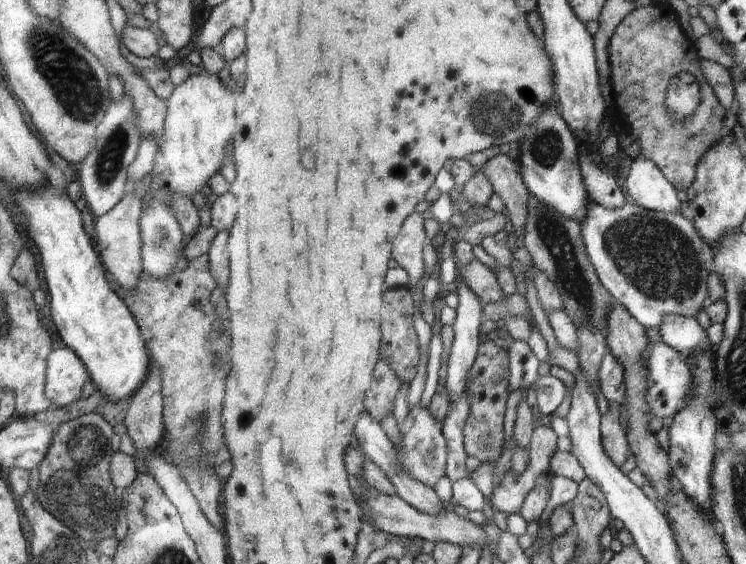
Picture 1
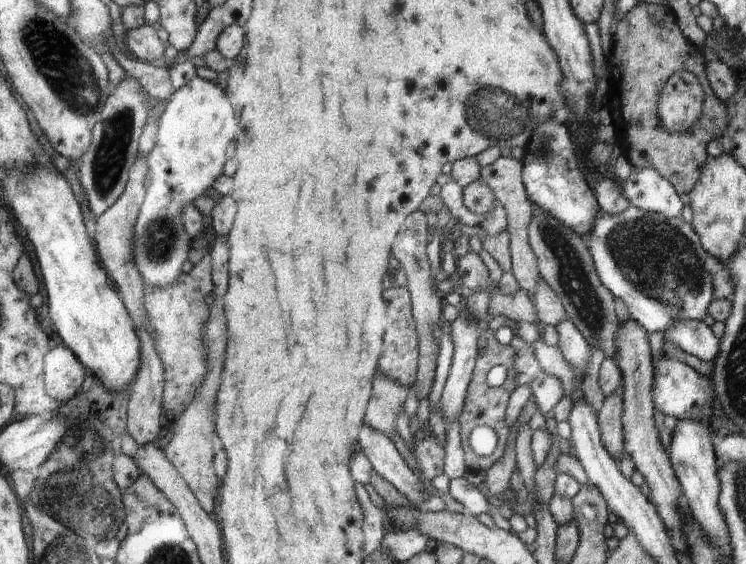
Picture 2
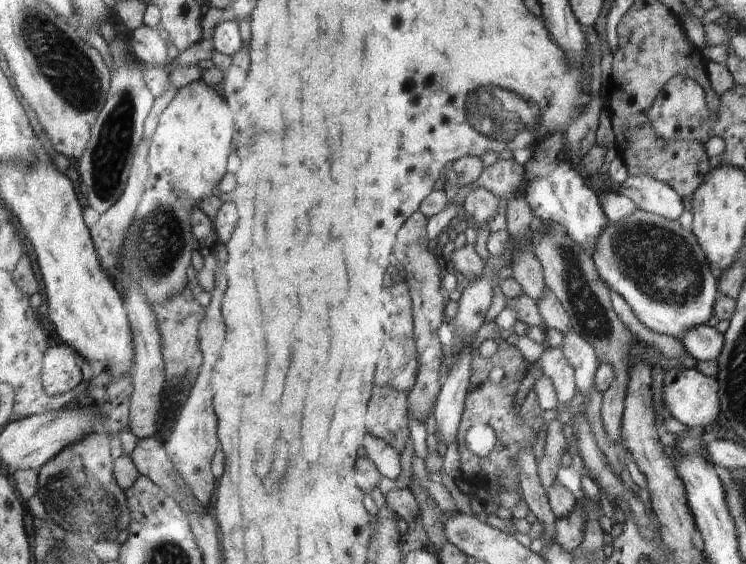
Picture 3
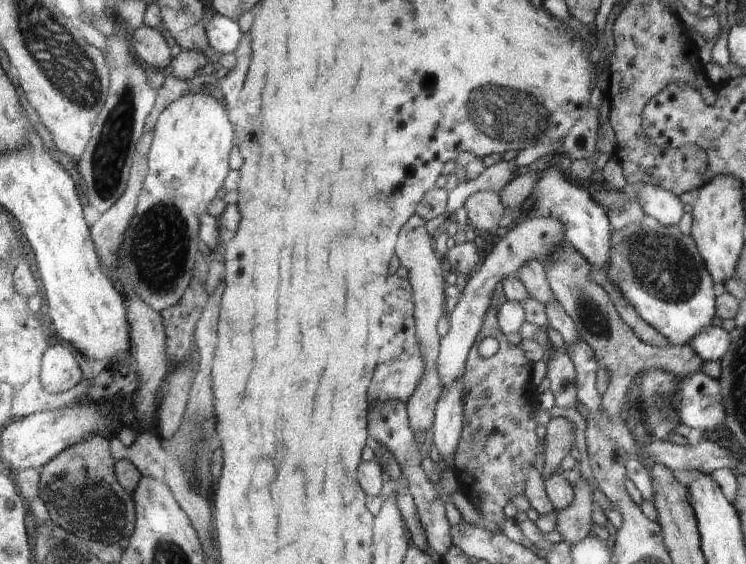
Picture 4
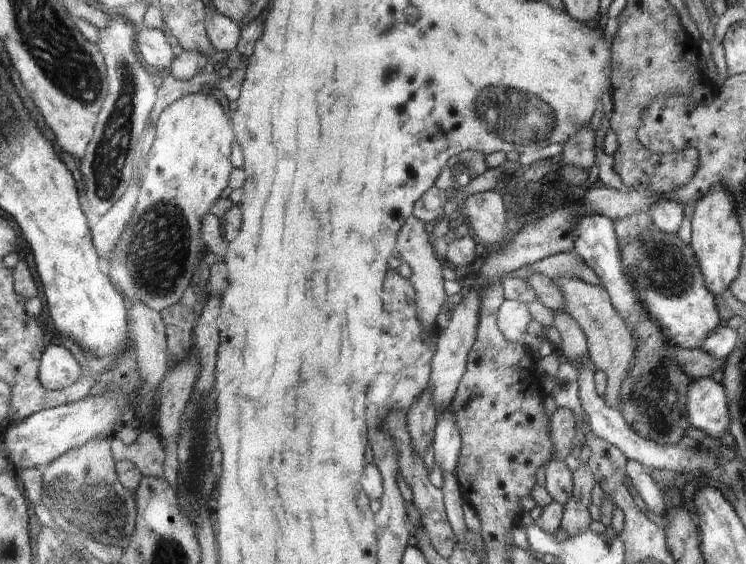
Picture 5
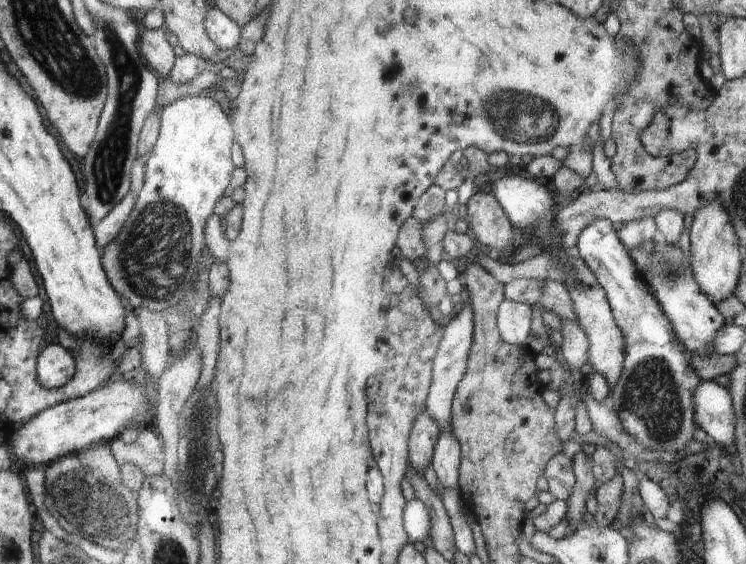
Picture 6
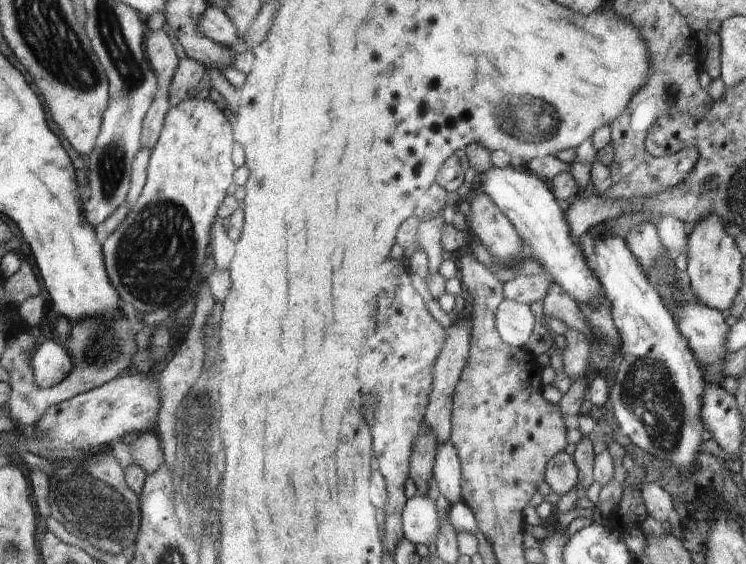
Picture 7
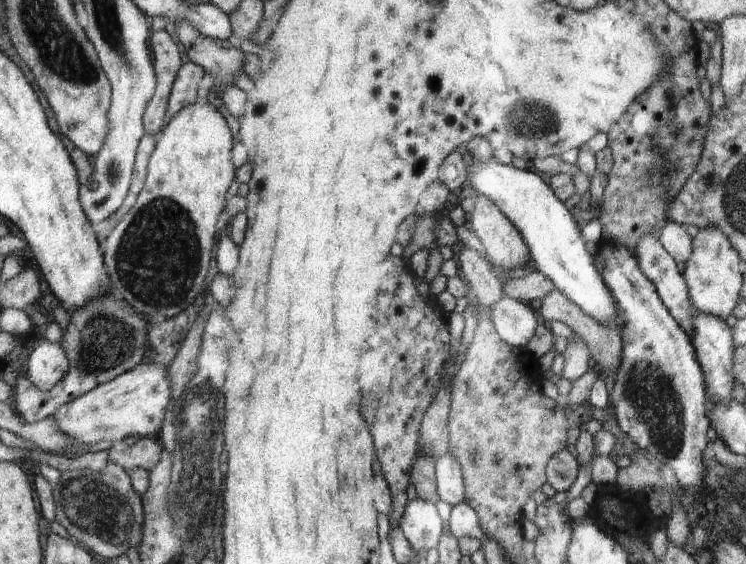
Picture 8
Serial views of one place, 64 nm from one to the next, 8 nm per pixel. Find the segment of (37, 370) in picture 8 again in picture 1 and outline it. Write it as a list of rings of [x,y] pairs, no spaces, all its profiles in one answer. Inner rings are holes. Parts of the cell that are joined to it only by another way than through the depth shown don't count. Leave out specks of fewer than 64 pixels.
[[[58,348],[46,357],[46,394],[55,407],[68,407],[80,401],[88,380],[91,373],[72,348]]]

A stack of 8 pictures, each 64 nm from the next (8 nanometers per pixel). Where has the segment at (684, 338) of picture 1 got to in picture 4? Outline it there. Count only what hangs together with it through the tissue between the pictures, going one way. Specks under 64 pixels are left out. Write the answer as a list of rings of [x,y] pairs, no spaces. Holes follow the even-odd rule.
[[[708,326],[695,335],[690,346],[704,362],[716,362],[716,360],[722,360],[728,348],[730,348],[730,338],[730,331],[717,326]]]

